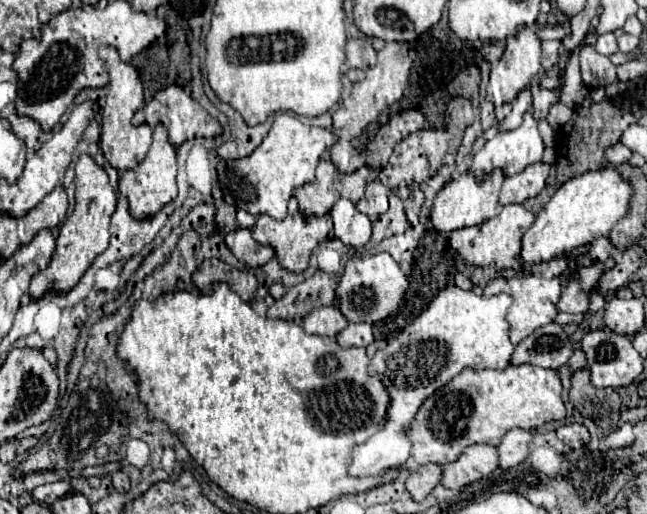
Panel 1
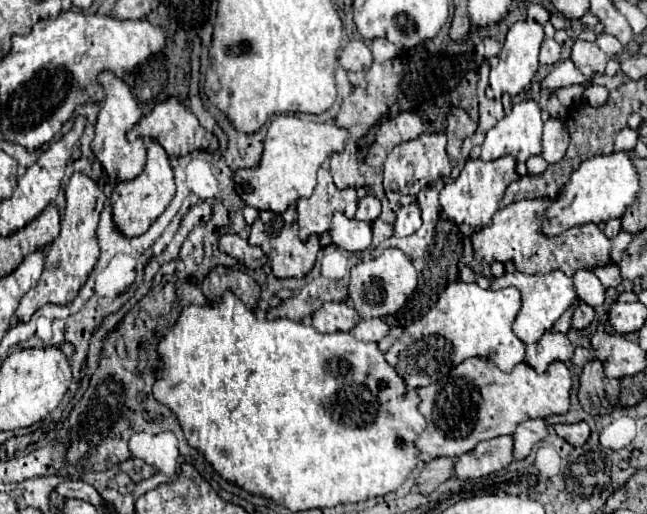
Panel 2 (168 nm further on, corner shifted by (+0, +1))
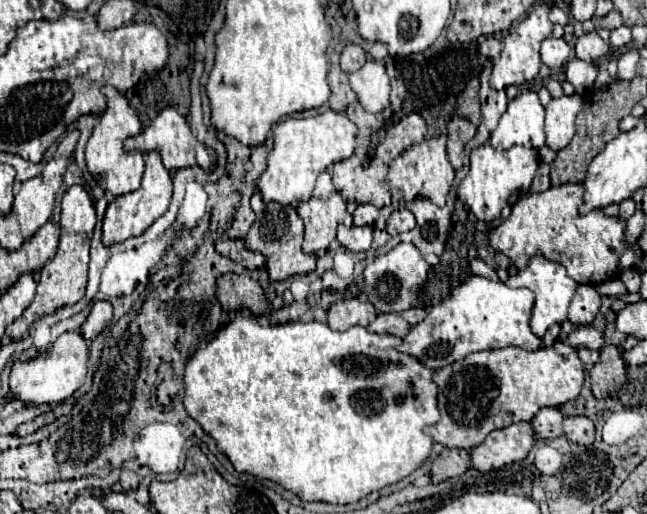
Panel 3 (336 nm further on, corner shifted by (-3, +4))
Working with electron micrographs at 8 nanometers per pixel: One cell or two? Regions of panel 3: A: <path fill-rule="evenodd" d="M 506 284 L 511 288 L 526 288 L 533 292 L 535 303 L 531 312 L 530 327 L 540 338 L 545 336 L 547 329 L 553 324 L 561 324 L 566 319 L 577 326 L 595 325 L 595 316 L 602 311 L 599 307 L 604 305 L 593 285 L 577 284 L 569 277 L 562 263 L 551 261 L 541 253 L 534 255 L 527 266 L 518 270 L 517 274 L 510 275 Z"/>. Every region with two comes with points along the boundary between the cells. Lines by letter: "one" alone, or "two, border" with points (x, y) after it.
A: two, border (578, 284), (567, 309), (568, 318)

